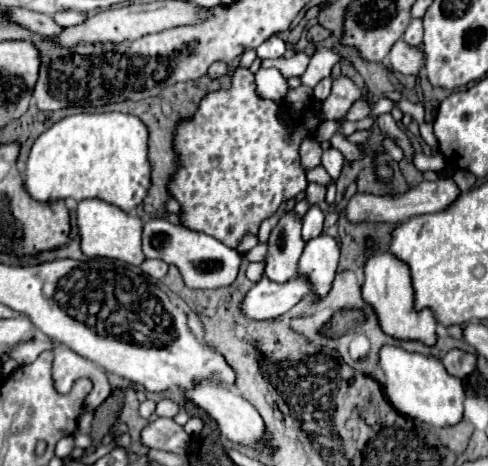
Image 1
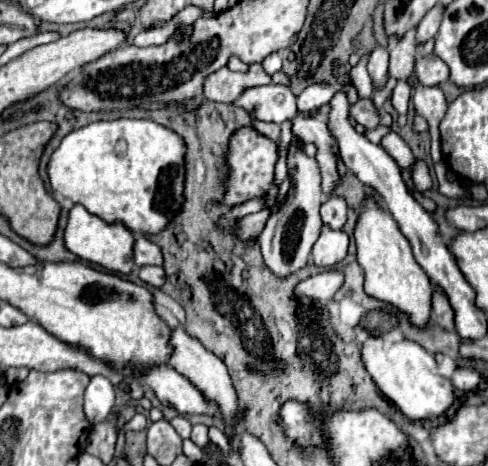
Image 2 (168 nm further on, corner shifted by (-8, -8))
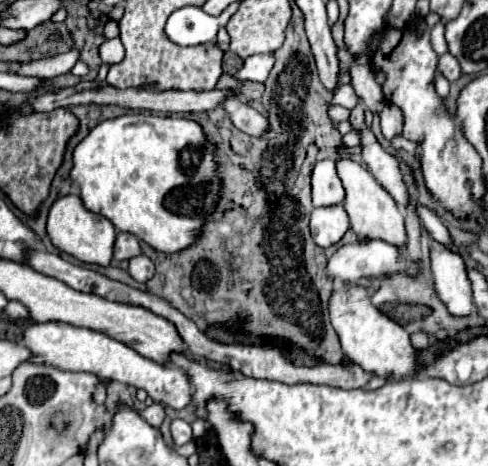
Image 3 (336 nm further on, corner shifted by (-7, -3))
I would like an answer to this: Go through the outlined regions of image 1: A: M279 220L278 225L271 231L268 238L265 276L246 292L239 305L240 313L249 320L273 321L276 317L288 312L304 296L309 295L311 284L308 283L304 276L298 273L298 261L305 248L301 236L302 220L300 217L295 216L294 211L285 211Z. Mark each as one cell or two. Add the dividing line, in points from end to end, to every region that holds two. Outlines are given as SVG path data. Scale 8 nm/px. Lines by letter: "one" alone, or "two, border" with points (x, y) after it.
A: two, border (298, 275), (281, 283), (265, 276)

